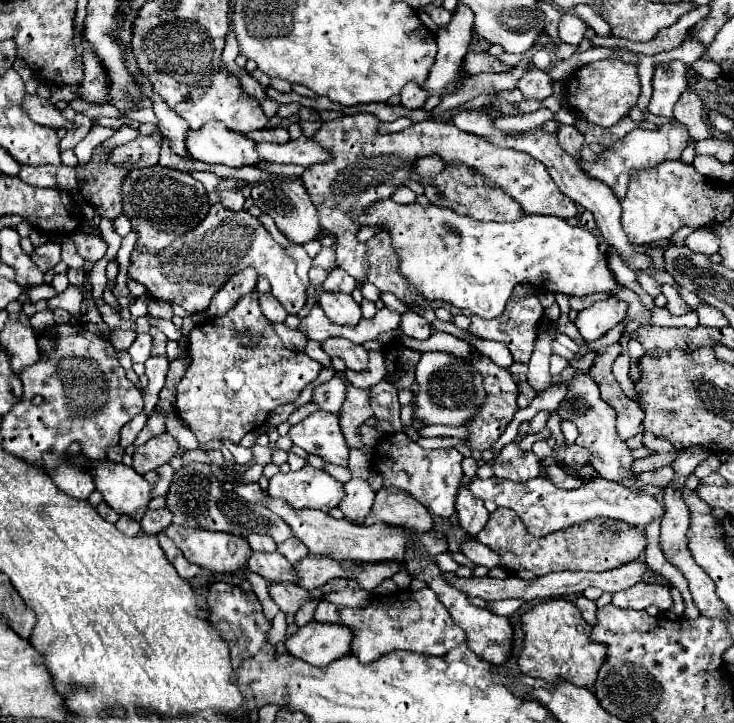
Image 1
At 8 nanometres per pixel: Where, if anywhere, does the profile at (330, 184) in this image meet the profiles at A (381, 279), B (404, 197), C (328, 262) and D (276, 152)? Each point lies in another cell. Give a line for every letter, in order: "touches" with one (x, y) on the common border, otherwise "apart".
A: touches (367, 261)
B: touches (396, 189)
C: touches (335, 256)
D: touches (324, 148)

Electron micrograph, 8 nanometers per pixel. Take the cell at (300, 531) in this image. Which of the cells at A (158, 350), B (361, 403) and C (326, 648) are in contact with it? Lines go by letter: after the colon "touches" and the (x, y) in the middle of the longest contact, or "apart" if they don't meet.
A: apart
B: apart
C: apart

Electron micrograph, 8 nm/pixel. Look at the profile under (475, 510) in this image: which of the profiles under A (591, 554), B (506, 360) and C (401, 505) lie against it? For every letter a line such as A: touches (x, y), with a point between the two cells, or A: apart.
A: touches (483, 526)
B: apart
C: apart

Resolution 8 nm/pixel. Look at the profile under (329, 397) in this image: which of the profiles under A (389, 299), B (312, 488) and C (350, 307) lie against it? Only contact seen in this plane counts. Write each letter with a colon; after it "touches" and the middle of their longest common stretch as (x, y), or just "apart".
A: apart
B: apart
C: apart

